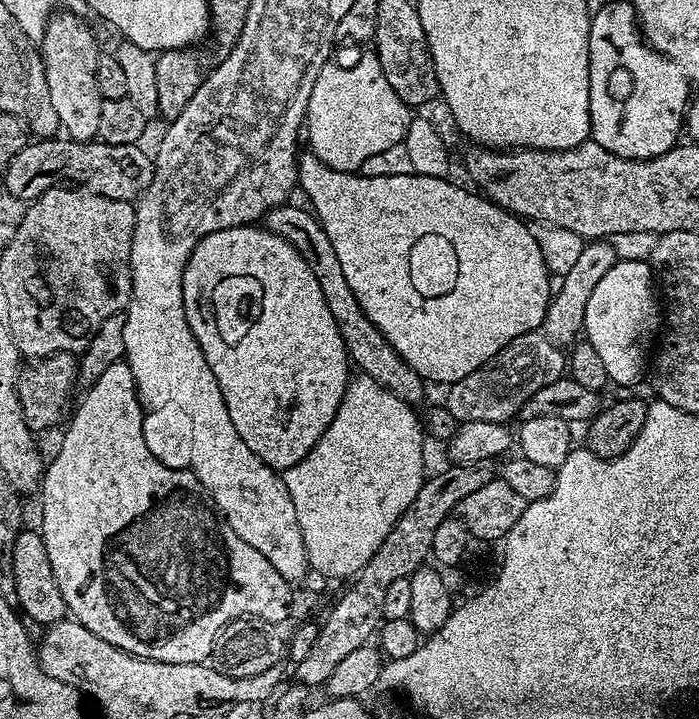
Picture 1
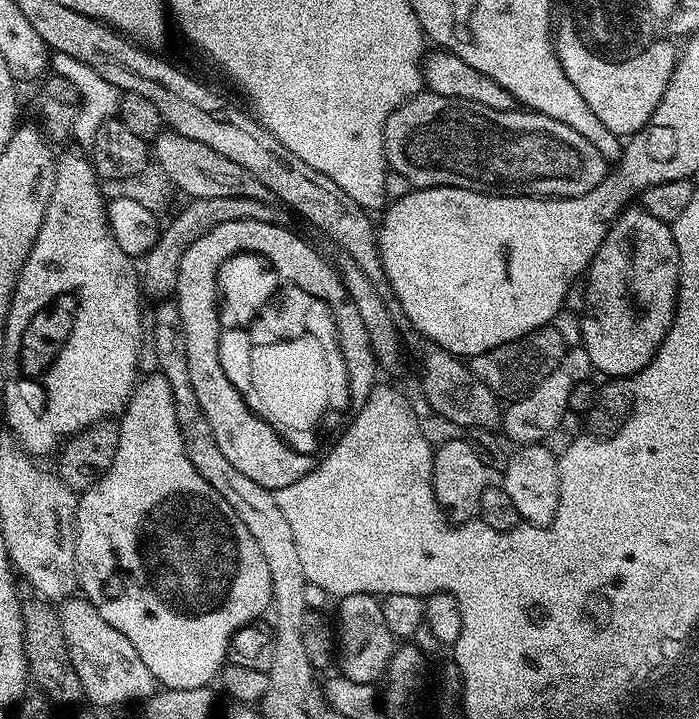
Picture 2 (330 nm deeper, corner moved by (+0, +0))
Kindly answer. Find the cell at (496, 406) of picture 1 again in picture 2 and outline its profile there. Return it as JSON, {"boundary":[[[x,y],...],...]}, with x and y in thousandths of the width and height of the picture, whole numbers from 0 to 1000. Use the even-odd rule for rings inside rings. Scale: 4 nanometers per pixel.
{"boundary":[[[780,453],[735,476],[707,481],[690,492],[674,497],[672,510],[684,527],[695,531],[695,537],[701,537],[708,551],[737,554],[751,551],[754,545],[764,542],[764,537],[770,537],[770,531],[793,520],[793,515],[798,515],[798,509],[807,501],[808,488],[810,480],[804,476],[804,465],[798,465],[798,459],[787,453]]]}

